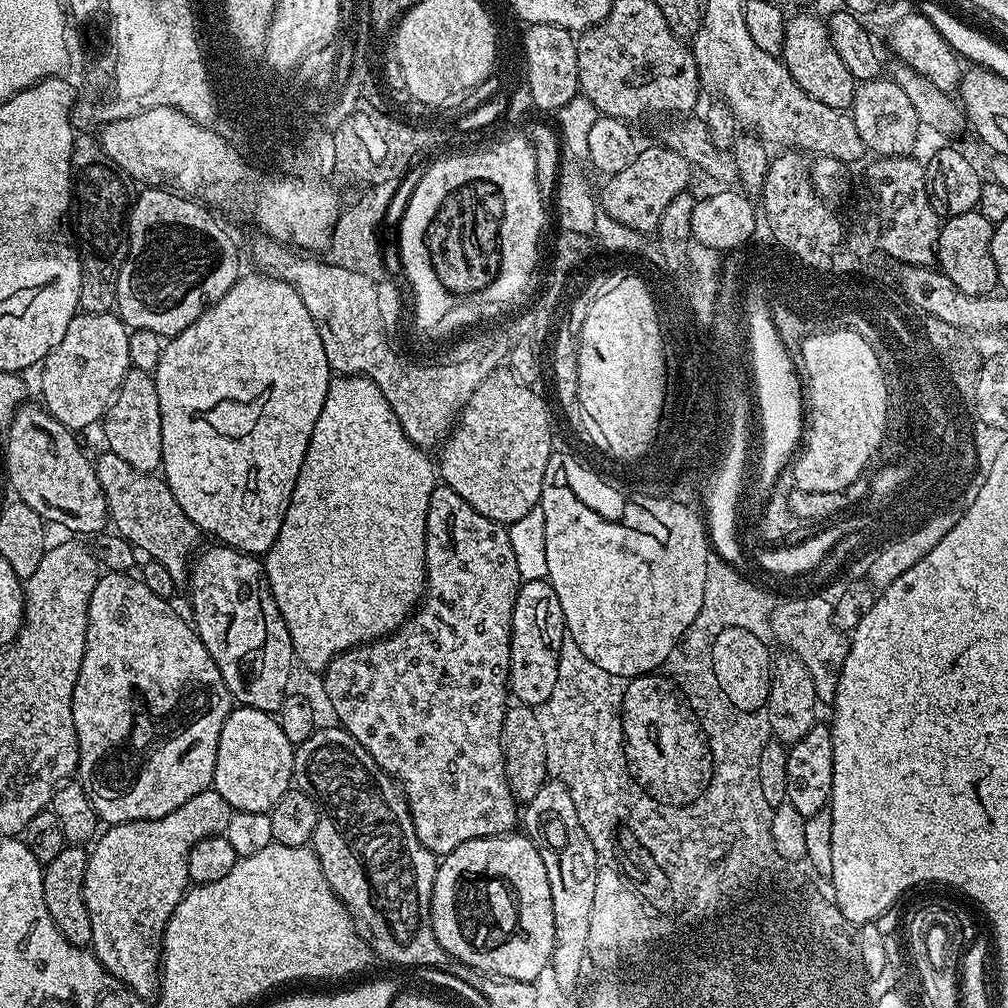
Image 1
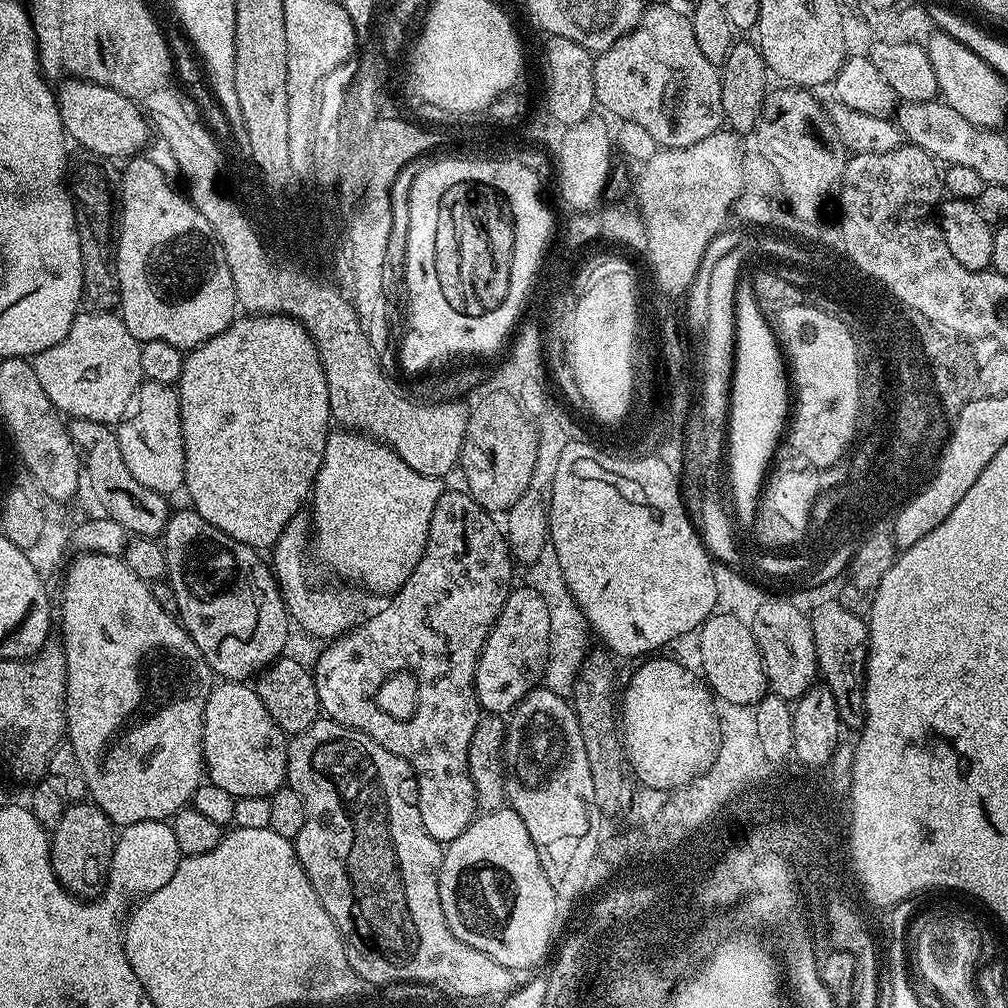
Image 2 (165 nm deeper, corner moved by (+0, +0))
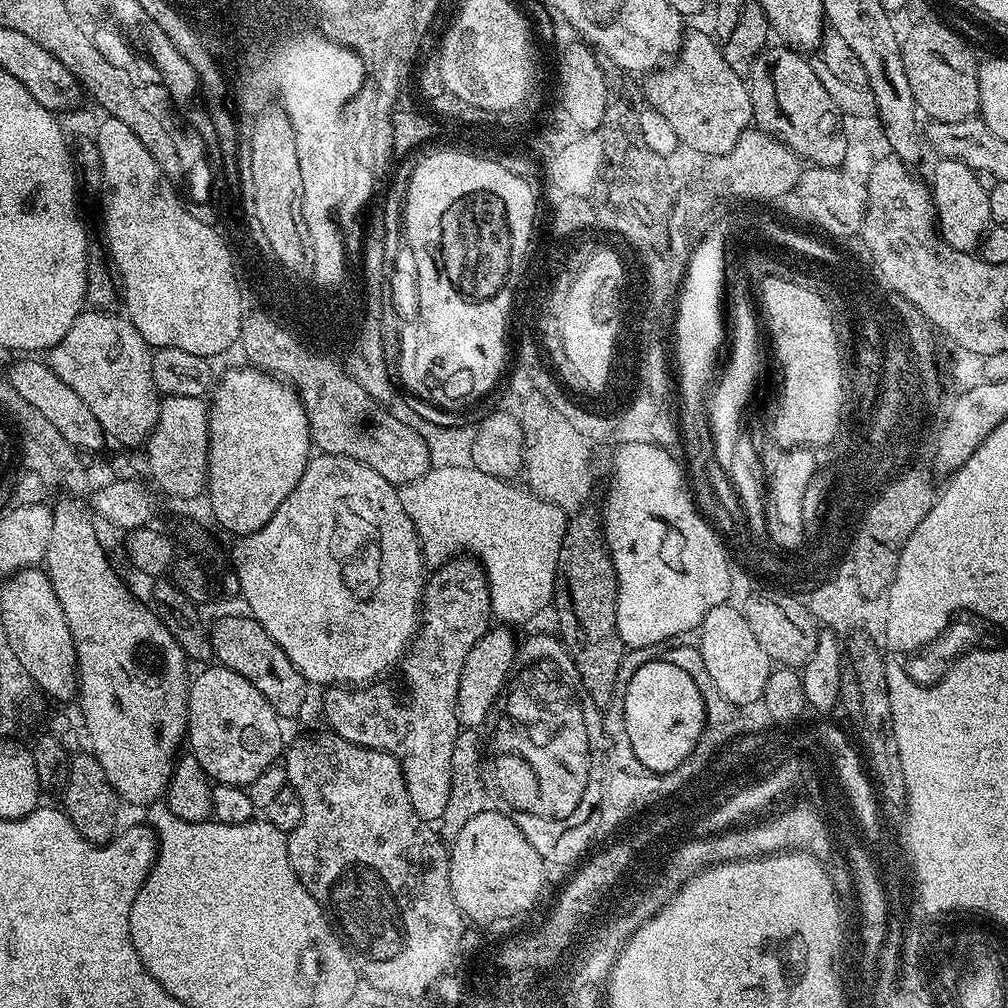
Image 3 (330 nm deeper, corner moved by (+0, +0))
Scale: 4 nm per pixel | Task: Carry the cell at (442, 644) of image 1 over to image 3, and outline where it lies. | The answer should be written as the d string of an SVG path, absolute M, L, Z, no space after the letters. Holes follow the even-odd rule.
M468 554L449 560L427 577L420 627L416 639L408 645L408 651L398 665L400 680L385 679L357 688L332 686L325 691L328 692L324 696L327 727L350 742L395 756L400 762L400 769L404 771L410 806L414 806L417 814L429 822L443 821L444 811L450 802L450 754L454 754L454 742L461 729L456 713L458 682L462 678L466 654L470 654L474 642L486 634L491 622L491 602L488 575L484 573L480 561Z

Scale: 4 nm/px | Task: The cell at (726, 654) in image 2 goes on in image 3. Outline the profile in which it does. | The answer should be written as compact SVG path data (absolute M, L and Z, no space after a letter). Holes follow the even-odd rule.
M714 606L710 614L701 622L698 629L700 635L700 660L704 663L703 675L715 677L717 684L723 688L732 703L740 705L747 701L752 703L756 695L764 695L766 690L765 659L768 650L763 640L760 639L757 629L736 610L725 610Z

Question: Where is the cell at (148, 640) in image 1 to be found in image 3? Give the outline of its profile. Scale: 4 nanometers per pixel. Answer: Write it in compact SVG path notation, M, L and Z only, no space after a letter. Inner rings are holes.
M48 546L42 564L54 586L54 594L58 594L58 602L62 602L62 614L66 614L66 626L70 626L74 638L78 701L92 755L102 770L106 770L106 778L121 801L151 806L167 793L168 780L178 763L180 744L182 748L186 740L190 661L155 611L147 603L139 604L112 569L111 562L100 559L104 558L58 554L57 548Z

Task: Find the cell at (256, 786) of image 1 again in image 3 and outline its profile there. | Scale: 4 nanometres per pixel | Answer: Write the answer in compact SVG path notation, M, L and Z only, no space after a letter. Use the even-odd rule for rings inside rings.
M223 666L208 668L205 672L195 673L194 679L188 685L188 730L186 744L190 754L198 758L198 766L208 775L208 779L216 784L238 784L246 786L262 774L270 765L281 759L286 748L284 732L280 729L282 717L242 678L242 674L234 674L234 670Z

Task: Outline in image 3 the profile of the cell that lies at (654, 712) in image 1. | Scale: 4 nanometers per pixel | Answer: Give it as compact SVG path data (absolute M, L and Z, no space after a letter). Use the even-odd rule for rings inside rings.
M653 658L646 662L630 678L630 686L624 699L624 715L628 717L630 739L642 754L644 764L652 764L654 768L672 768L688 748L692 748L692 740L696 740L696 732L700 732L700 685L697 678L691 676L684 668L671 664L668 660Z

